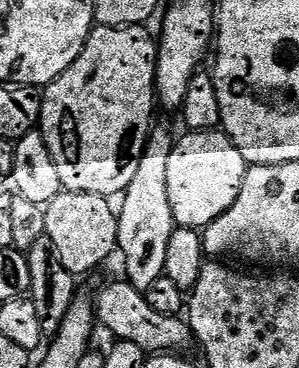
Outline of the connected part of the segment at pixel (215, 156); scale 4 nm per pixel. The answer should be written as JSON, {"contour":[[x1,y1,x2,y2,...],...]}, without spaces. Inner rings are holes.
{"contour":[[185,131,183,135,175,141,167,163,170,209,179,227,203,230,234,206,250,165,223,131]]}

